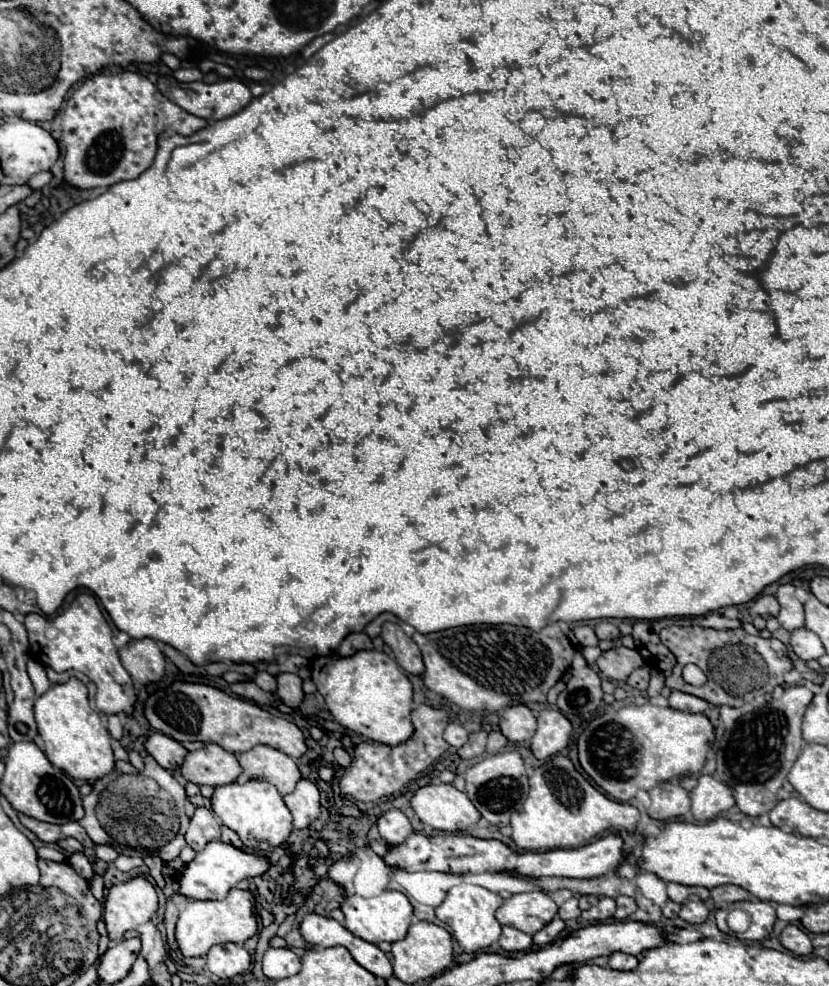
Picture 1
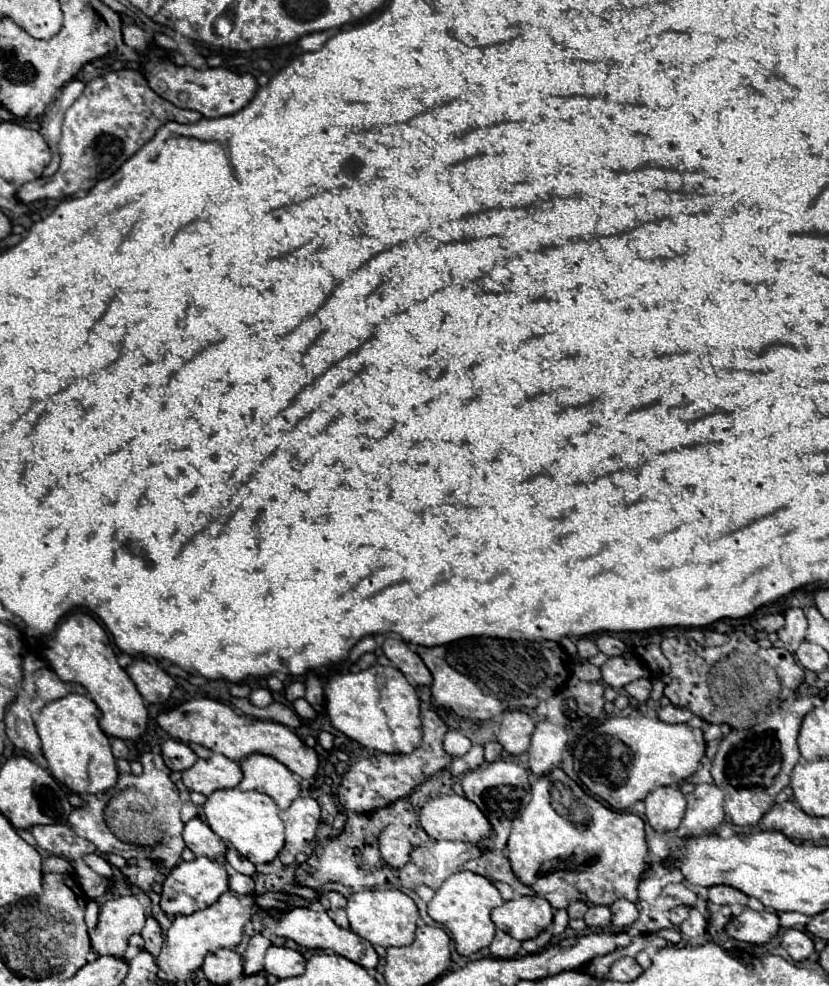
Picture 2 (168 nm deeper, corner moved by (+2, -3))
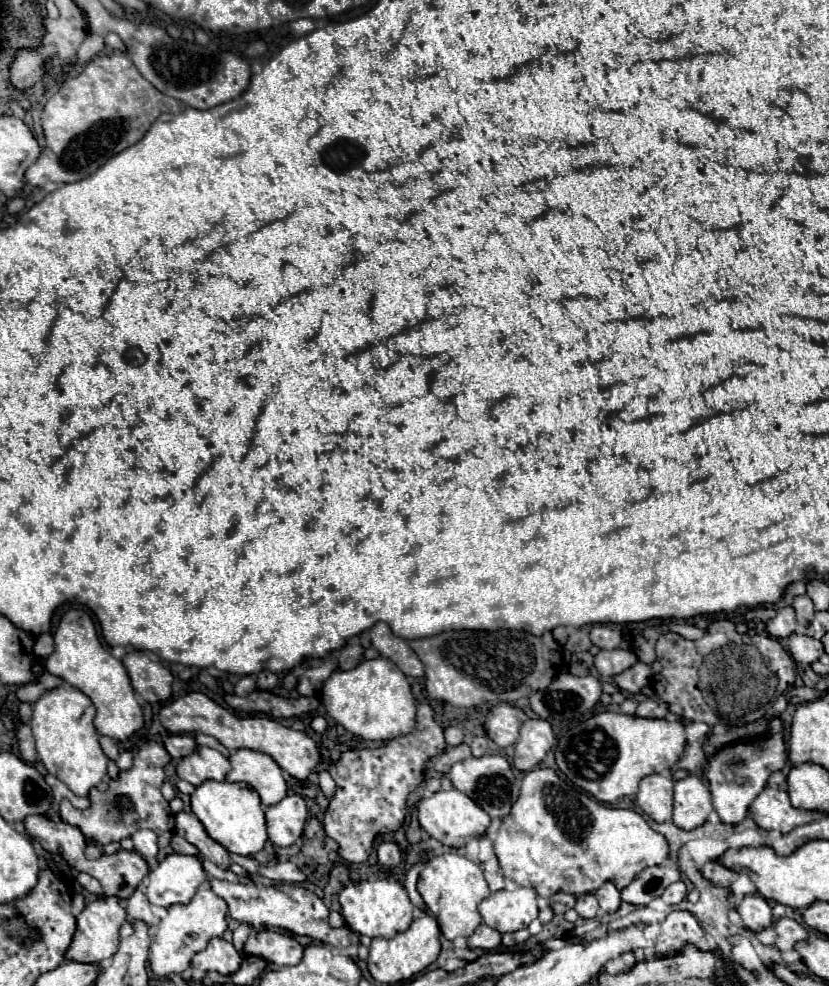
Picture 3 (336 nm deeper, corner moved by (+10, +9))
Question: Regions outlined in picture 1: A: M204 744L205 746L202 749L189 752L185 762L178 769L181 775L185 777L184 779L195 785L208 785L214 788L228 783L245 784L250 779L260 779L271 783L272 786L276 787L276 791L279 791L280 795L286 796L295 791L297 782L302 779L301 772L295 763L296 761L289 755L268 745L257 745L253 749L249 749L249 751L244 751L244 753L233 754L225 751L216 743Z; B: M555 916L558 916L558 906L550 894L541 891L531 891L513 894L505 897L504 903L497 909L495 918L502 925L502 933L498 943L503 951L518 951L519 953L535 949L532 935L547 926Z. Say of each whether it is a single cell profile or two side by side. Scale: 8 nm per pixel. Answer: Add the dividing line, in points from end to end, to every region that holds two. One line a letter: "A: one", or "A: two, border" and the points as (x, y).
A: two, border (236, 754), (235, 756), (242, 768), (240, 774), (235, 779), (236, 781)
B: two, border (502, 926), (514, 926), (531, 936)

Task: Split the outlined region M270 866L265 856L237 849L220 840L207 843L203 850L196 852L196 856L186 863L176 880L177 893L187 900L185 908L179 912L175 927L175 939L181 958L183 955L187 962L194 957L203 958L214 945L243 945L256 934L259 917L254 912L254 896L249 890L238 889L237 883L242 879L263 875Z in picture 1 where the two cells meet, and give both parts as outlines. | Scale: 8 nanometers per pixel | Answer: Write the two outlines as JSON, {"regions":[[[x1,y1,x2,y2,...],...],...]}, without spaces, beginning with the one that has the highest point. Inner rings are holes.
{"regions":[[[211,841,203,850,196,852,192,861,186,863,182,872,177,875,177,893,184,900,219,901,225,899,230,889,235,888,242,879,252,879,263,875,270,868,270,861,259,853,241,850,222,841]],[[235,888,230,889,225,899,214,901,192,901,187,900,184,903,184,909,180,910,175,927,175,939,178,943,179,955,185,957,185,961,192,958,203,958,214,945,223,945,225,943,237,943,243,945,247,939,253,937,257,928,257,918,254,912,254,896,249,890]]]}

